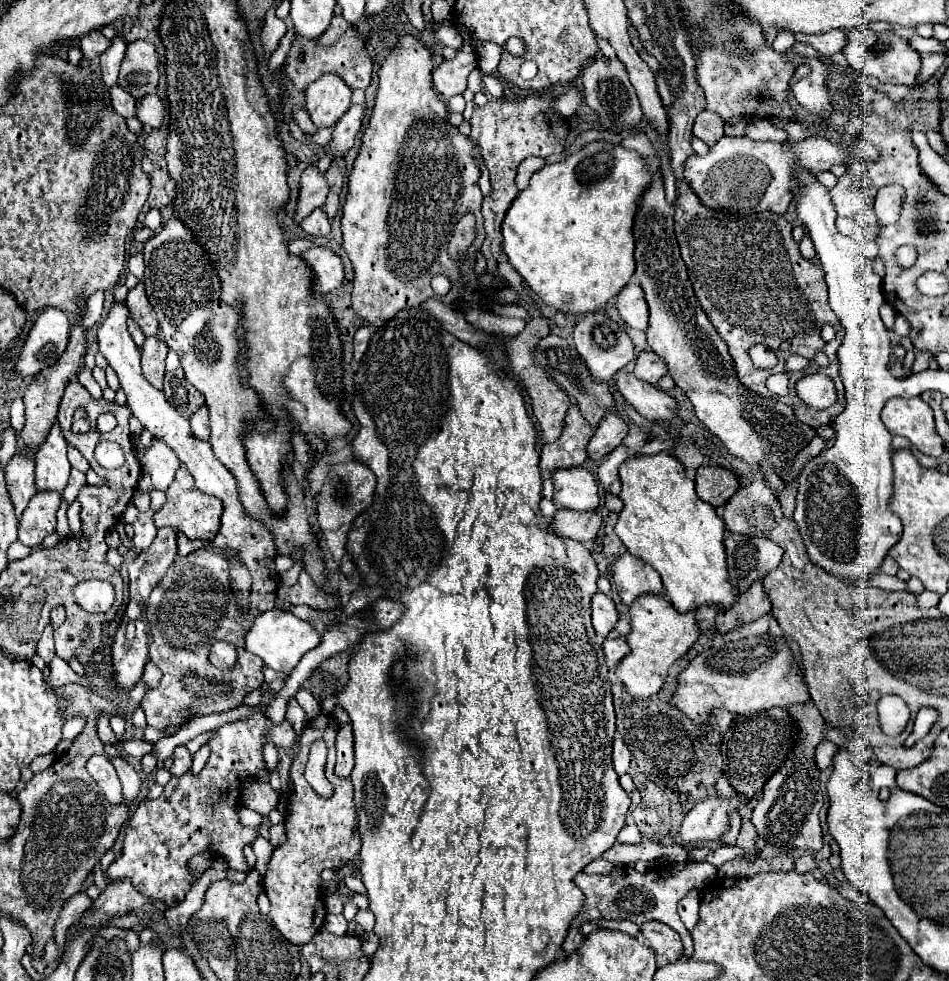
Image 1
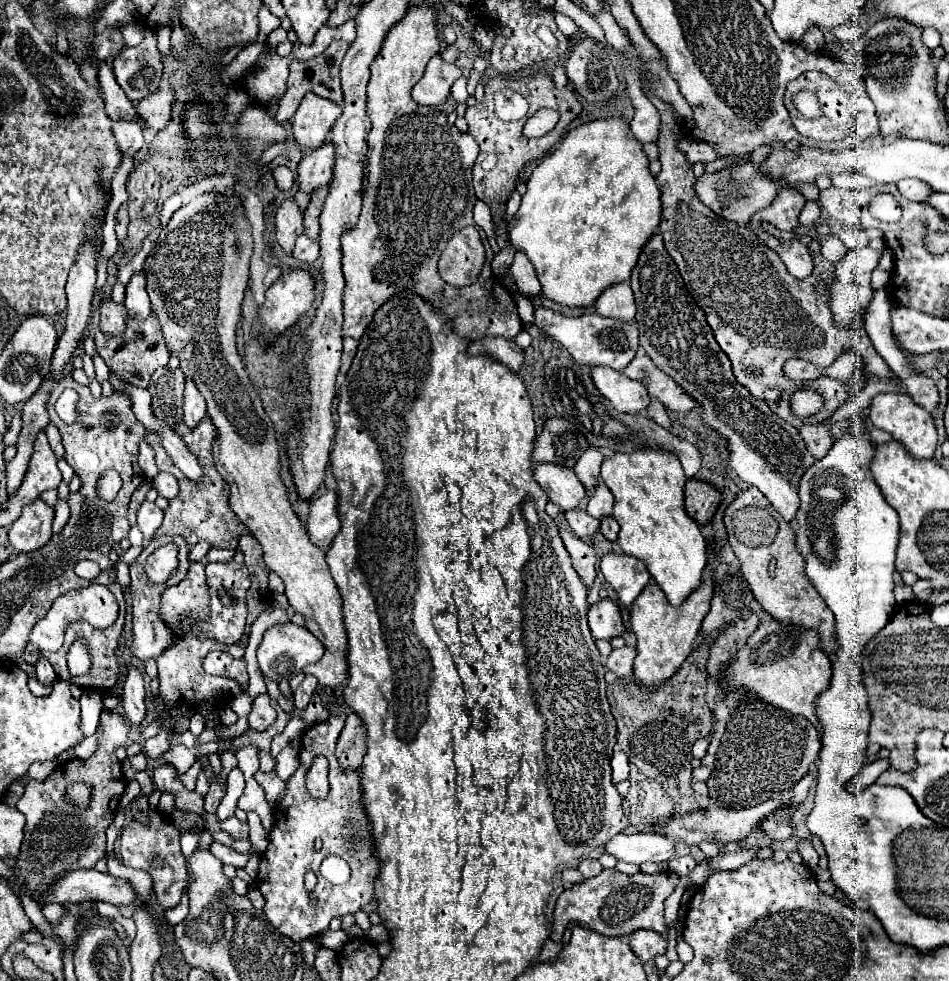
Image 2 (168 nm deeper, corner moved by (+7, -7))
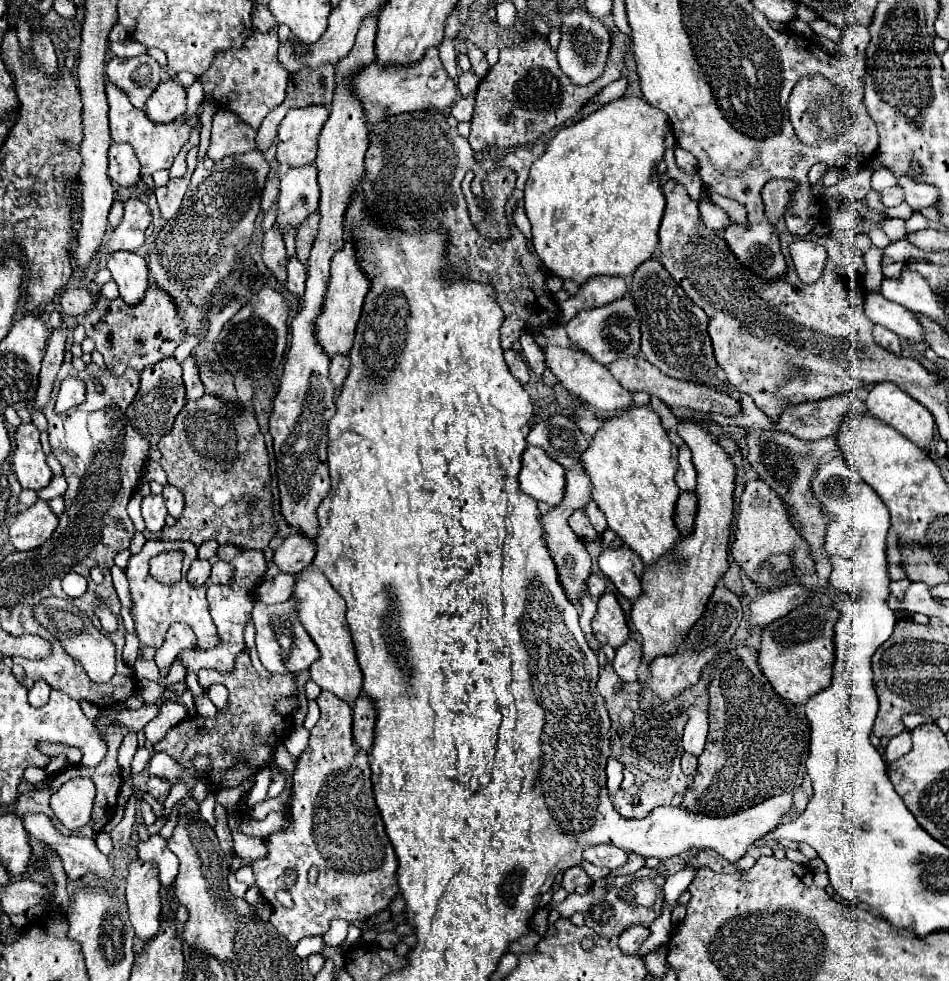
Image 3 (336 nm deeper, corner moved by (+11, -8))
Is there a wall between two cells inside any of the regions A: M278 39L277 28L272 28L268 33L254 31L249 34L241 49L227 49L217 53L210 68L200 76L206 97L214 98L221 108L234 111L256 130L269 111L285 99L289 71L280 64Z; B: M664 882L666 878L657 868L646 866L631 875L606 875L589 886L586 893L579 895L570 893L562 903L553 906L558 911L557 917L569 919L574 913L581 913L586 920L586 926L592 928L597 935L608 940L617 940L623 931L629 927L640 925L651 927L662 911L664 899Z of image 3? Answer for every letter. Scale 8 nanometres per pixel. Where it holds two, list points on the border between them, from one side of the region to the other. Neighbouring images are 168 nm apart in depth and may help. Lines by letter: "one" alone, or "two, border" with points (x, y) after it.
A: one
B: one

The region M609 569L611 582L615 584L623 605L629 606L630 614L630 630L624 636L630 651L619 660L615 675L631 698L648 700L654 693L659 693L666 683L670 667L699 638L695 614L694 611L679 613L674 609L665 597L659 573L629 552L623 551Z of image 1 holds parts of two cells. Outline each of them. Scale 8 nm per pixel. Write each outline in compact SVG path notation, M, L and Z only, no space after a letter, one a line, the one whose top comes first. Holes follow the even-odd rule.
M623 551L609 569L623 605L631 606L632 601L645 594L665 596L659 573L629 552Z
M655 594L637 597L629 606L628 613L630 630L624 639L630 651L619 660L615 675L619 677L631 698L648 700L654 693L659 693L662 685L666 683L670 667L685 655L699 638L698 625L694 611L679 613L668 598Z

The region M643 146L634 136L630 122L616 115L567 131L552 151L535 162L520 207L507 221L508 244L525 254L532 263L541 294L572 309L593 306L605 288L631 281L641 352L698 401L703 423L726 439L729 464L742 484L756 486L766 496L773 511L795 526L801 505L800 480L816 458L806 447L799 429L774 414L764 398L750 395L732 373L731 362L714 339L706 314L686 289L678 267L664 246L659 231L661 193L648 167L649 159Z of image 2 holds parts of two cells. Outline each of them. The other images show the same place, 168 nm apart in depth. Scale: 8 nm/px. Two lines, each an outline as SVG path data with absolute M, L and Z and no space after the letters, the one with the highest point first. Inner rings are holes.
M614 115L584 123L574 130L567 131L567 134L552 151L548 151L544 157L535 162L532 173L527 179L526 186L528 187L526 193L521 197L520 207L513 218L507 221L507 235L509 236L508 244L525 254L532 263L541 285L541 294L546 298L572 309L584 309L595 305L597 296L600 296L605 288L616 283L631 281L632 269L638 263L642 248L652 238L652 235L659 231L662 212L661 193L656 179L648 167L649 159L643 146L634 136L630 122Z
M660 231L653 234L642 248L638 263L632 269L631 289L637 309L635 323L639 329L641 352L646 353L657 368L671 376L686 393L698 401L703 423L726 439L727 445L729 445L729 464L735 474L740 477L742 484L756 486L766 496L773 511L778 512L786 522L795 526L797 512L801 505L800 480L808 468L816 462L816 458L806 447L806 442L802 439L799 429L774 414L764 398L754 398L744 386L738 383L732 373L728 356L724 354L714 339L712 328L706 320L706 314L686 289L678 267L664 246Z

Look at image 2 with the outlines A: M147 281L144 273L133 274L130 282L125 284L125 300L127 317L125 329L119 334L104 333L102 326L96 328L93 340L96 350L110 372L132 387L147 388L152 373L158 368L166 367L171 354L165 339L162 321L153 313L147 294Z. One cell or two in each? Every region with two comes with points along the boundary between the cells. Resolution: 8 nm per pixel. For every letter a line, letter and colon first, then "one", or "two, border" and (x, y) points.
A: two, border (152, 313), (142, 320), (127, 315)

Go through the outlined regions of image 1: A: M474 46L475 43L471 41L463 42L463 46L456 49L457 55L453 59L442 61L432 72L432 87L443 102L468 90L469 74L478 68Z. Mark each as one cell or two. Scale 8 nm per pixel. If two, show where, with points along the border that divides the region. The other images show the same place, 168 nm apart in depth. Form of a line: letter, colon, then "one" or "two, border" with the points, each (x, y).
A: one

